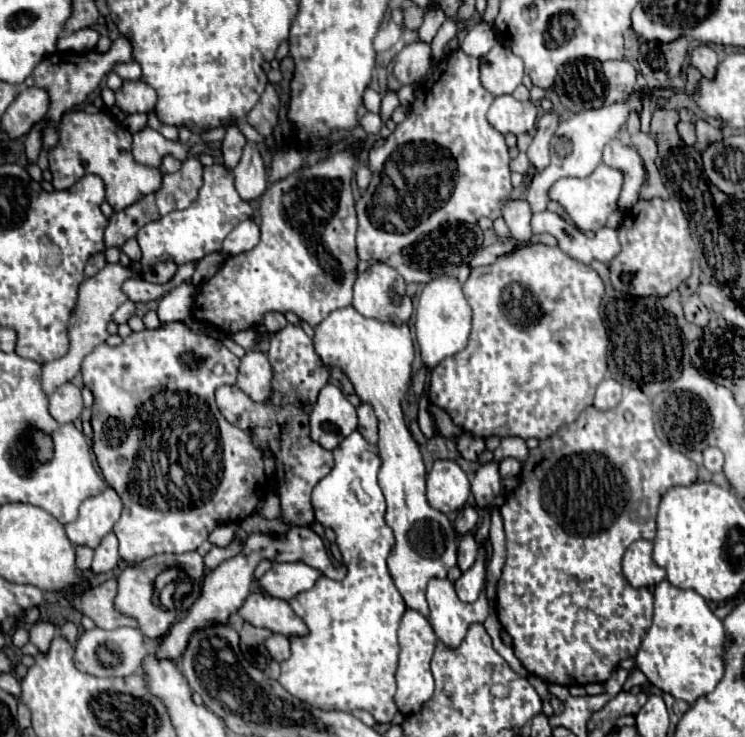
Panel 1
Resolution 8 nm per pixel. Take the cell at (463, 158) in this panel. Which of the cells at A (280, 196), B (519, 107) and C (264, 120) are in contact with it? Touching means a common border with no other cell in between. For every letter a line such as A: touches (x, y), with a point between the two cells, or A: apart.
A: touches (356, 230)
B: touches (489, 122)
C: apart

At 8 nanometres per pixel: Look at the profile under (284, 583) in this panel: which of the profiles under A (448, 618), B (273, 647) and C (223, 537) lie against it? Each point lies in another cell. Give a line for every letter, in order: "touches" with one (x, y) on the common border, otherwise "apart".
A: apart
B: apart
C: apart

